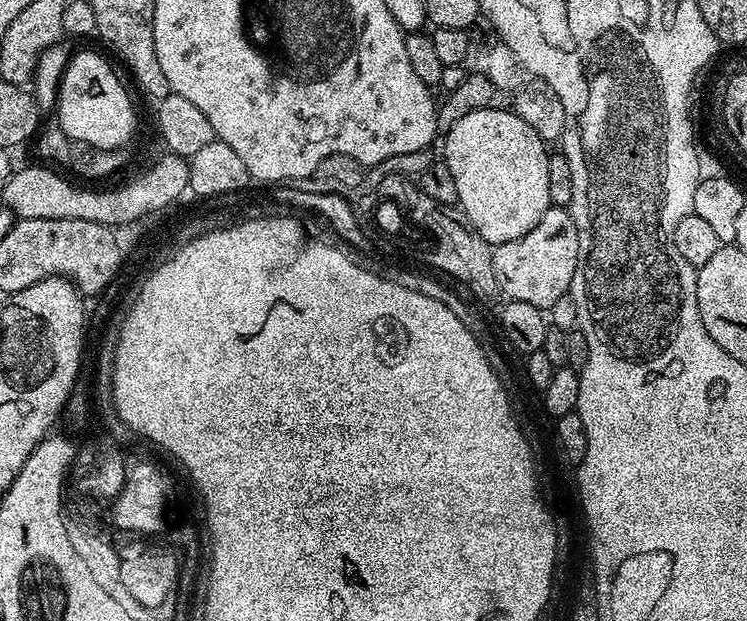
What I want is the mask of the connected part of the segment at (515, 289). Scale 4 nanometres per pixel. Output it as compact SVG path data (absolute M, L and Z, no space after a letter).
M548 207L530 234L522 234L522 238L514 242L495 245L492 261L494 278L507 299L530 302L530 306L548 310L558 298L570 292L574 270L578 270L578 230L571 211Z

